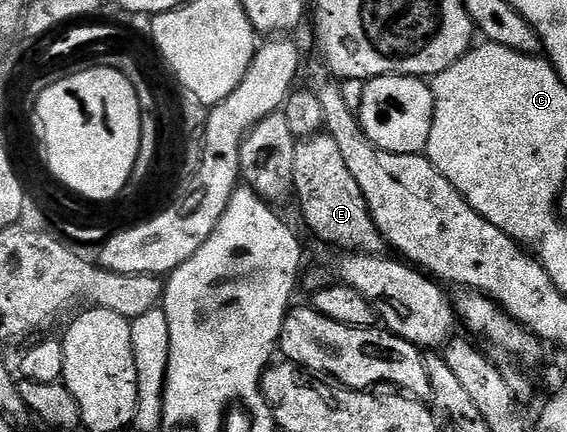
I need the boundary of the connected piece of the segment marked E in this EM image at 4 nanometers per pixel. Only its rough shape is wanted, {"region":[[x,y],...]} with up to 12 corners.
{"region":[[326,132],[293,156],[308,228],[340,251],[385,243],[341,148]]}

